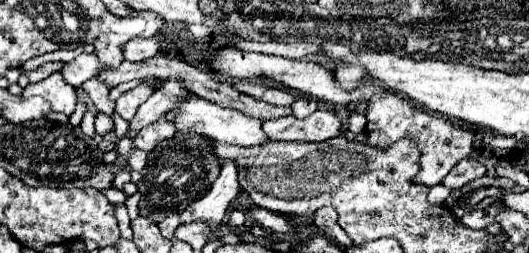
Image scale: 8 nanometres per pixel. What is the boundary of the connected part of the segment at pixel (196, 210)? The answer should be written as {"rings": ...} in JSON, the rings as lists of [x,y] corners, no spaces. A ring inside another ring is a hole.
{"rings":[[[228,163],[224,165],[224,169],[220,169],[220,175],[214,181],[212,189],[200,201],[190,203],[180,213],[180,225],[186,225],[190,221],[204,221],[210,225],[210,231],[214,233],[222,223],[228,205],[236,199],[238,193],[240,185],[236,183],[236,167]]]}

